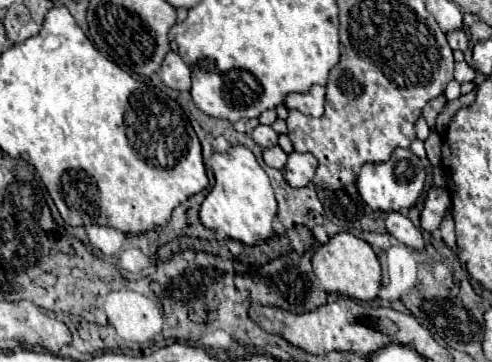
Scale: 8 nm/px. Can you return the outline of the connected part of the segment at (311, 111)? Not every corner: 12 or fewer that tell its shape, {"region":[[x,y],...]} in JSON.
{"region":[[324,86],[288,94],[288,110],[306,116],[324,114]]}

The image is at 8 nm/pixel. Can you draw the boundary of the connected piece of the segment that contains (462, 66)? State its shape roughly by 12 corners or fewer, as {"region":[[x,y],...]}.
{"region":[[466,62],[456,64],[454,78],[460,84],[474,80],[474,70]]}

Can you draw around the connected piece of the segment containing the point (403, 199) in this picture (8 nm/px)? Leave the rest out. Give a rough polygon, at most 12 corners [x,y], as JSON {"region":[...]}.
{"region":[[396,148],[356,182],[372,210],[404,212],[424,190],[420,158]]}

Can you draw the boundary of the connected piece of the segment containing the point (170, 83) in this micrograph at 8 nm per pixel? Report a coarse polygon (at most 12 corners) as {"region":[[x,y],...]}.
{"region":[[168,52],[160,80],[168,88],[188,90],[190,68]]}

